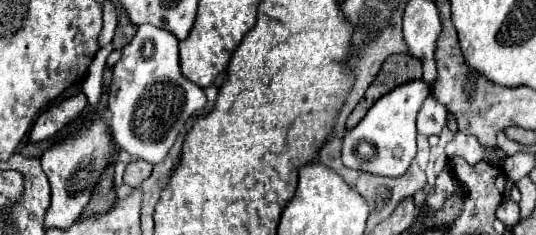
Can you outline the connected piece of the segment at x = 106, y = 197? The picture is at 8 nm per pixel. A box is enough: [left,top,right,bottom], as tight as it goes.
[82,166,116,218]

